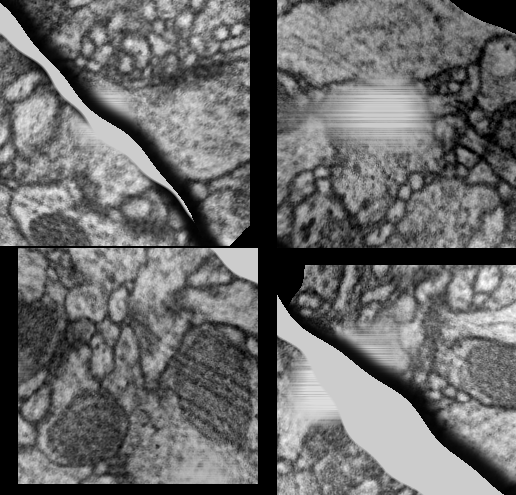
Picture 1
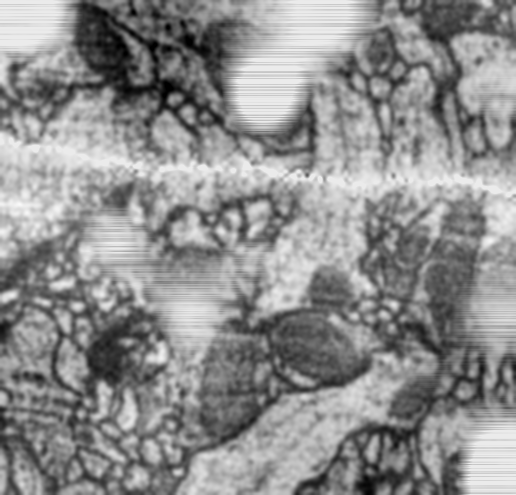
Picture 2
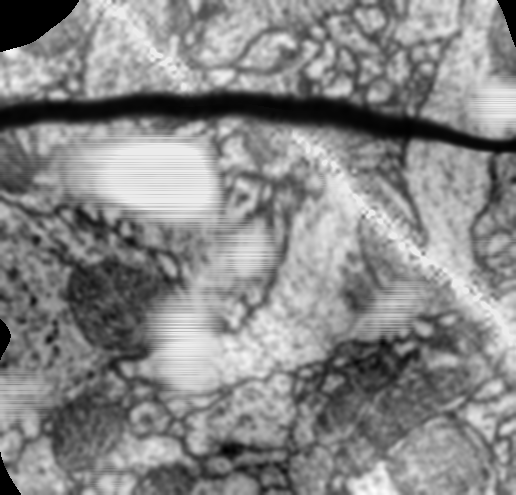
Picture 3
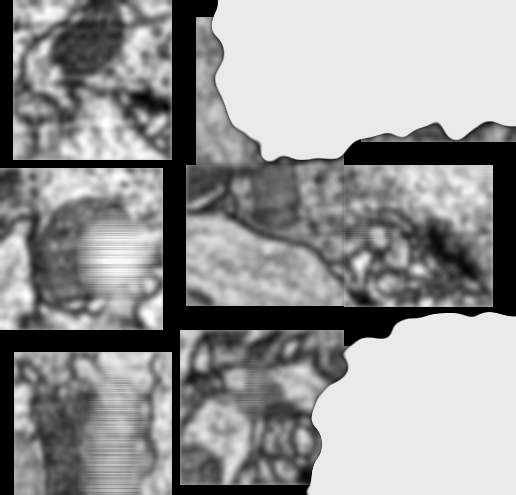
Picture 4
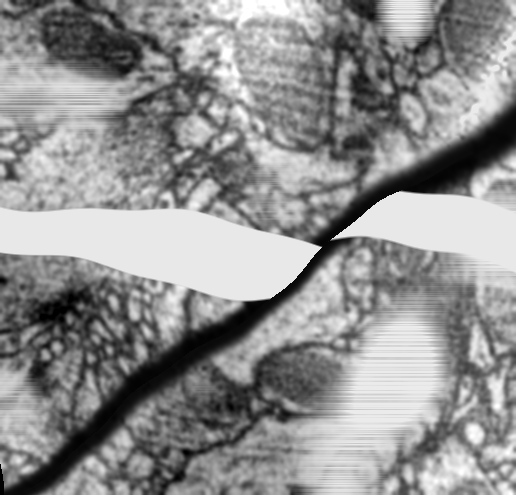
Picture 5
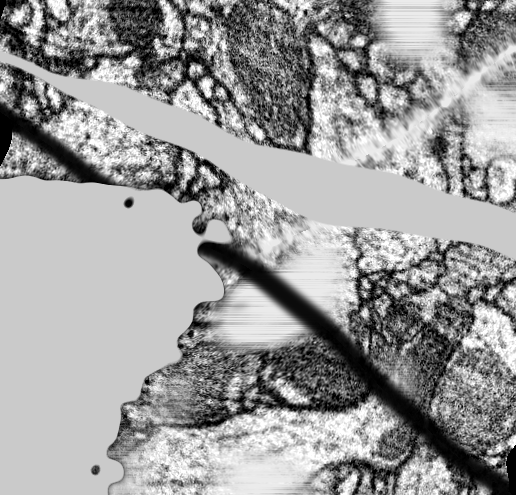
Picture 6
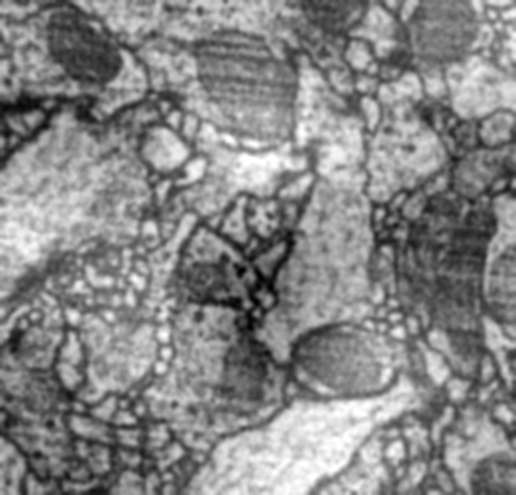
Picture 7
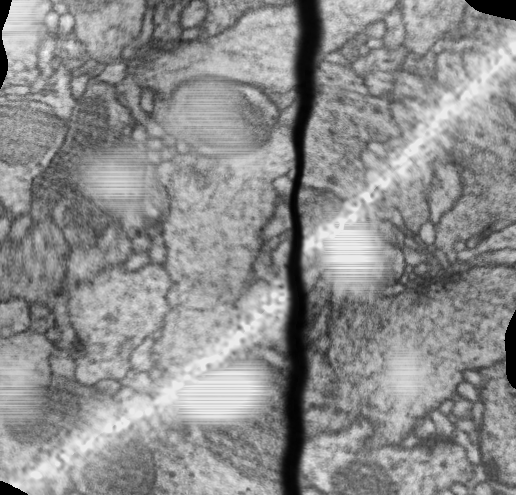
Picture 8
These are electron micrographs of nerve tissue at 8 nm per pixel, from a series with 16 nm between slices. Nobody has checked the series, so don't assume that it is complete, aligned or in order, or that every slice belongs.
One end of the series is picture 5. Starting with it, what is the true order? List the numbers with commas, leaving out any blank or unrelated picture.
5, 1, 7, 8, 4, 3, 6, 2

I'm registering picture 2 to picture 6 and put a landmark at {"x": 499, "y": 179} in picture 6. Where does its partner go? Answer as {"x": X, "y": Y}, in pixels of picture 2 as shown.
{"x": 495, "y": 122}

